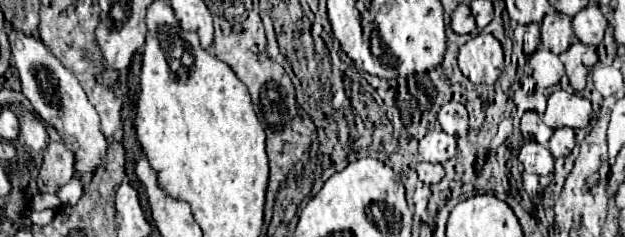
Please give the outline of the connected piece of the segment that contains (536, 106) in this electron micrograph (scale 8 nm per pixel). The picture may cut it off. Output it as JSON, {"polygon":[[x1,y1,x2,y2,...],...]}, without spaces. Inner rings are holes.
{"polygon":[[528,76,521,82,521,87,515,91,512,100,516,105,517,114,522,115,527,111,537,112,540,116,544,115,547,106,547,99,543,93,541,97,534,97,536,92,535,80]]}

